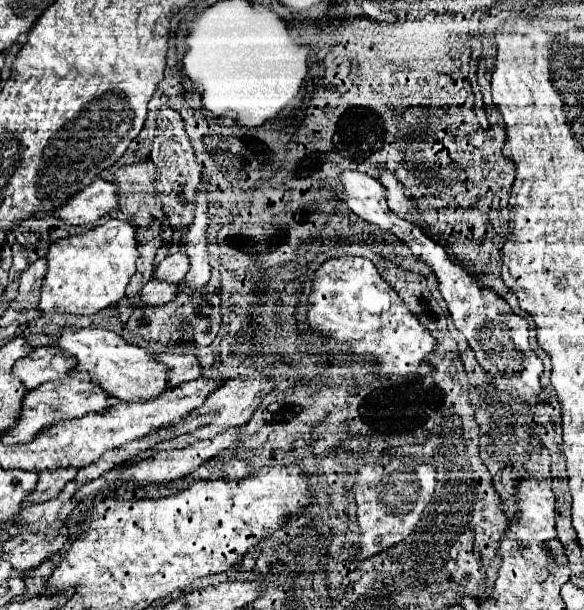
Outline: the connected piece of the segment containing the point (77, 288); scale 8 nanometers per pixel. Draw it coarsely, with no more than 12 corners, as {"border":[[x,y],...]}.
{"border":[[122,219],[46,253],[42,313],[94,315],[136,273]]}

